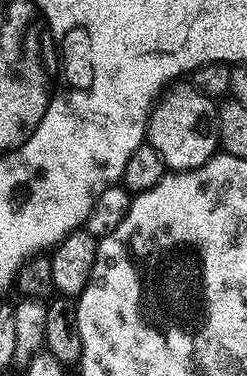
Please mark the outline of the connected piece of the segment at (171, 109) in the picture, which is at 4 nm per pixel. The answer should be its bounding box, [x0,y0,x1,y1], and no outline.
[147,86,220,172]

